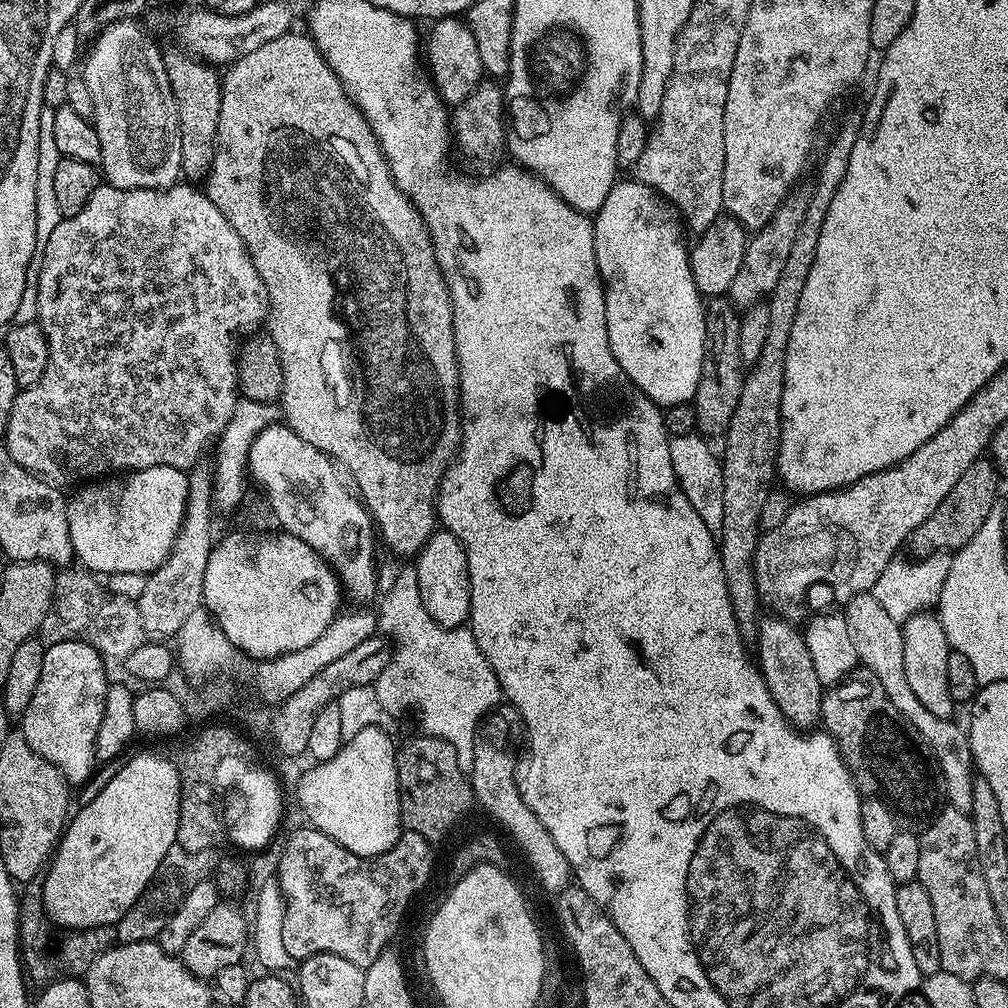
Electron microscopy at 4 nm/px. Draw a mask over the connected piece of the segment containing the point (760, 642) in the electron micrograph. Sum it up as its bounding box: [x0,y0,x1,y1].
[754,614,826,729]

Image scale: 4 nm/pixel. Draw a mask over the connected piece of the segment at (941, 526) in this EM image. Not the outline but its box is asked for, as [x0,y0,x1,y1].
[910,458,998,558]

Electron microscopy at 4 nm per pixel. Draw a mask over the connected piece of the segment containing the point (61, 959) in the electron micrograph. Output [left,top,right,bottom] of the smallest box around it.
[19,924,114,986]

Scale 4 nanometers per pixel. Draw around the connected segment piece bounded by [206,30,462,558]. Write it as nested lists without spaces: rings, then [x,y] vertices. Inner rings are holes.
[[[293,30],[282,34],[266,42],[266,46],[258,46],[258,50],[250,50],[250,54],[239,56],[227,65],[220,85],[222,110],[218,114],[216,153],[214,162],[208,167],[206,191],[210,202],[222,210],[226,222],[230,222],[238,238],[242,238],[254,262],[254,270],[258,270],[258,278],[262,278],[268,295],[266,332],[272,337],[281,360],[282,388],[278,404],[282,409],[283,423],[291,432],[298,434],[302,442],[310,442],[310,446],[325,452],[347,473],[350,480],[352,475],[351,483],[372,515],[383,547],[385,544],[396,556],[416,558],[437,531],[436,498],[440,479],[462,444],[460,371],[454,342],[452,299],[422,214],[412,205],[408,196],[398,190],[392,171],[388,169],[388,160],[382,154],[372,127],[360,113],[360,107],[349,98],[347,90],[331,66],[324,61],[324,55],[311,36],[300,32]]]

